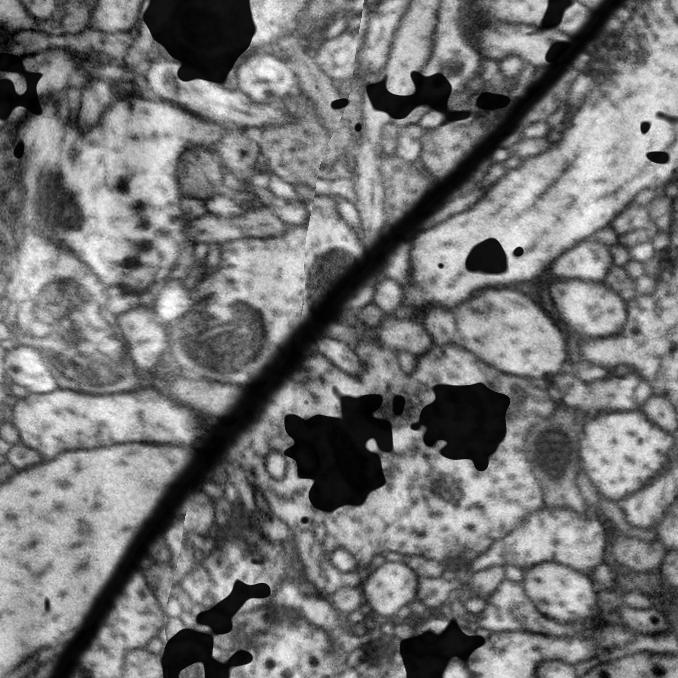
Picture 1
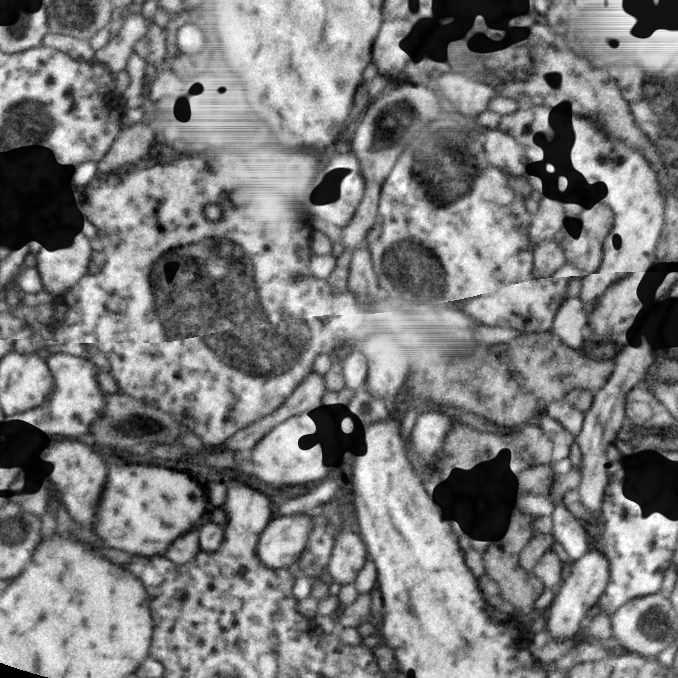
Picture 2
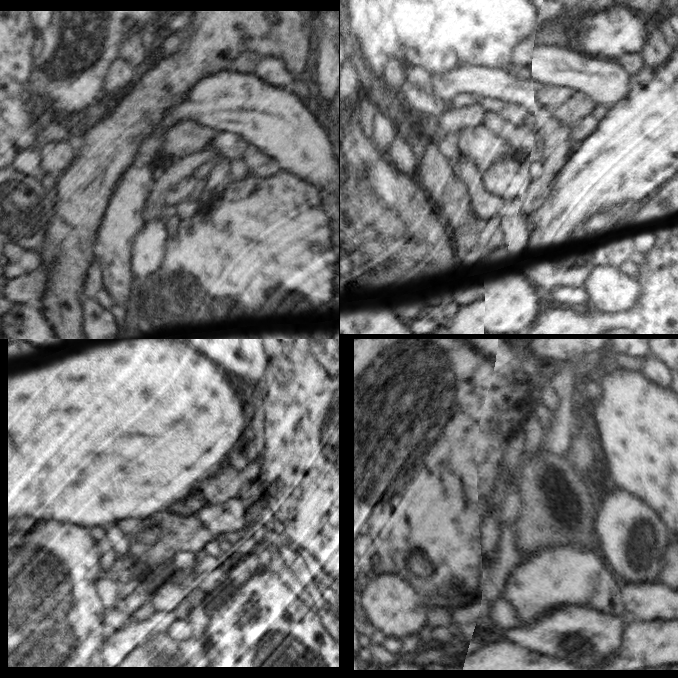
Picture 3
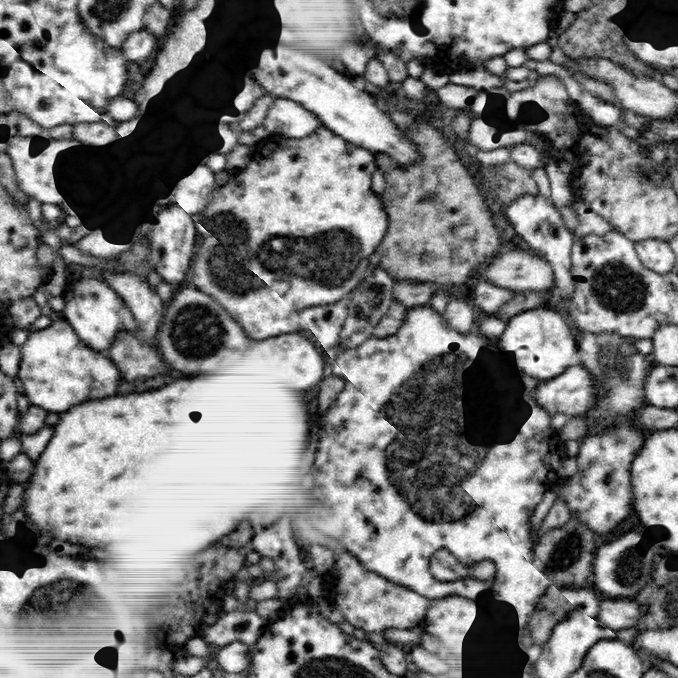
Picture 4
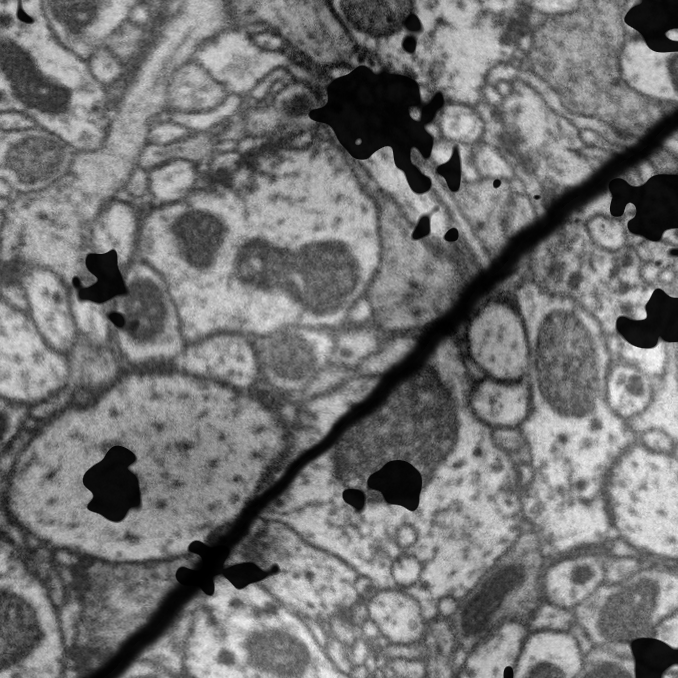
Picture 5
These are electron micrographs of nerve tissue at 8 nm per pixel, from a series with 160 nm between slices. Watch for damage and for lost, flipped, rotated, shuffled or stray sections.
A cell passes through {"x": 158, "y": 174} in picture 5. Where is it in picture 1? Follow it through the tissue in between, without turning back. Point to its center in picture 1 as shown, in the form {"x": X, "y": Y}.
{"x": 174, "y": 304}

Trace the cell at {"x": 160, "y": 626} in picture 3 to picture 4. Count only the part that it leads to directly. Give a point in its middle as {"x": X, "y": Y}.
{"x": 245, "y": 627}

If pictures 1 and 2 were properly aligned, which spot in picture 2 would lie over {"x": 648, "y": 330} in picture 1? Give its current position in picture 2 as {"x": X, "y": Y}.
{"x": 263, "y": 570}

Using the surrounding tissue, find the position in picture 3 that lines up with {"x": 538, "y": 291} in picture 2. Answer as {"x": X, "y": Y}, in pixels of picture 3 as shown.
{"x": 273, "y": 211}

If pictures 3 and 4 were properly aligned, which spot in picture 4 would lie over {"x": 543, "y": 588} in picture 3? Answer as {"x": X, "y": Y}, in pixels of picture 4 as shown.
{"x": 570, "y": 618}

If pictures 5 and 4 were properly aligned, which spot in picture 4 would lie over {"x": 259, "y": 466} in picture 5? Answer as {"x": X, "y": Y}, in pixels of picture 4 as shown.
{"x": 309, "y": 449}

